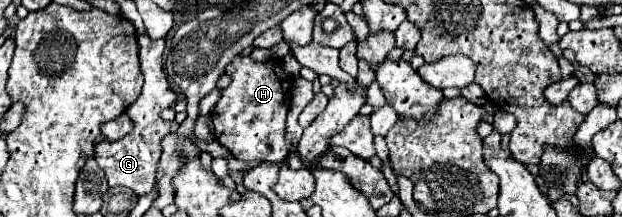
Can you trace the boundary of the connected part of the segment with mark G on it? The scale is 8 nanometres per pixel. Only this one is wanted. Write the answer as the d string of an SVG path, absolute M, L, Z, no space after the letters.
M146 32L138 34L138 48L140 48L140 64L144 74L144 88L138 100L128 108L134 128L116 142L102 140L94 146L94 158L100 164L100 168L106 174L108 186L126 186L134 190L138 196L148 194L156 182L156 168L160 160L160 142L170 130L170 122L160 118L160 112L164 108L170 108L176 102L176 94L170 90L166 72L164 72L164 48L166 40L152 40Z

